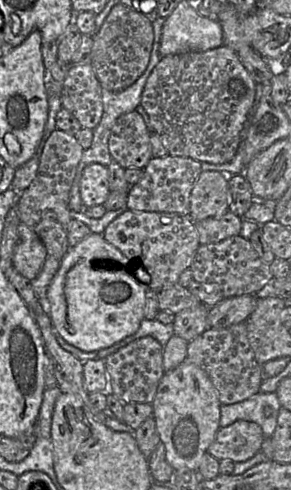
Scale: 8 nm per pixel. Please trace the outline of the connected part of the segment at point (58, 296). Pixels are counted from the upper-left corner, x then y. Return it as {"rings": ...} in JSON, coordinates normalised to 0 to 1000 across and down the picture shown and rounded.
{"rings":[[[309,476],[258,502],[241,504],[206,531],[206,545],[165,592],[165,645],[192,673],[241,704],[320,718],[381,708],[436,686],[460,682],[498,649],[505,582],[488,578],[460,541],[395,502],[368,494],[351,478]]]}

